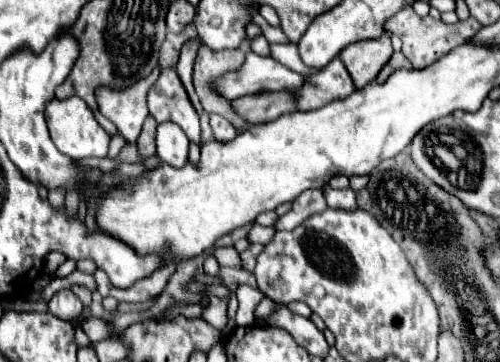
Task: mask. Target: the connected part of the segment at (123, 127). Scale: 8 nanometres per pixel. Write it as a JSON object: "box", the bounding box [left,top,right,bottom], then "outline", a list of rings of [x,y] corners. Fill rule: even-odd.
{"box":[96,65,160,143],"outline":[[[160,65],[154,67],[154,71],[146,79],[140,79],[130,89],[124,89],[124,91],[112,91],[106,87],[98,89],[96,99],[98,99],[100,113],[110,121],[114,121],[120,135],[124,135],[130,143],[136,143],[140,135],[142,123],[148,115],[146,97],[148,97],[150,85],[154,85],[158,75],[160,75]]]}

